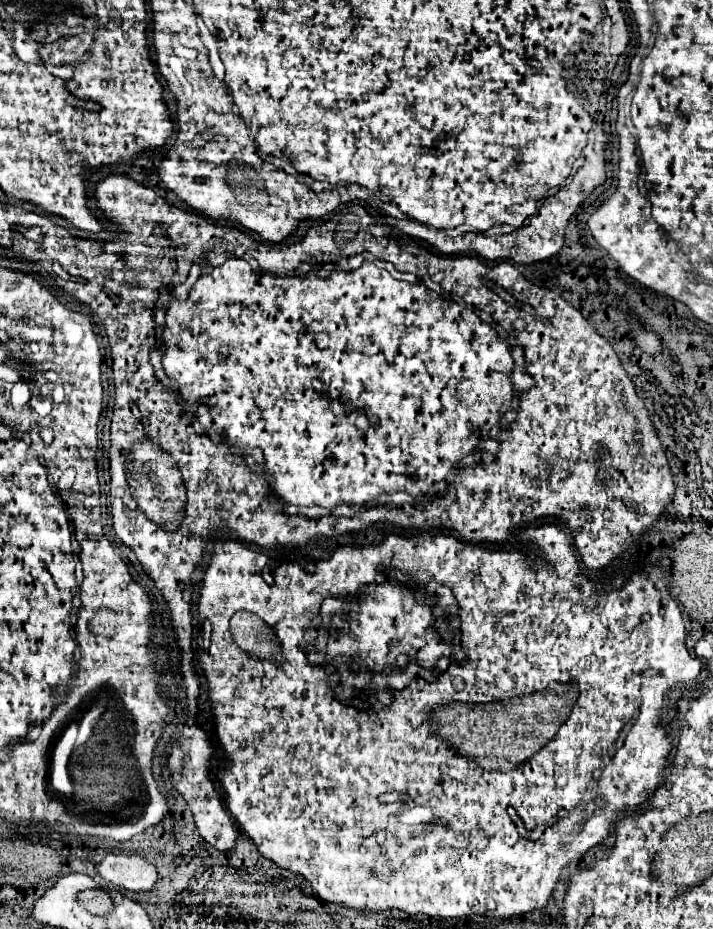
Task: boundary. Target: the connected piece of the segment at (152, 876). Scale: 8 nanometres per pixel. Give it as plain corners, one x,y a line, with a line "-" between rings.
108,853
100,863
100,877
114,887
128,891
152,891
158,871
140,855
114,855

